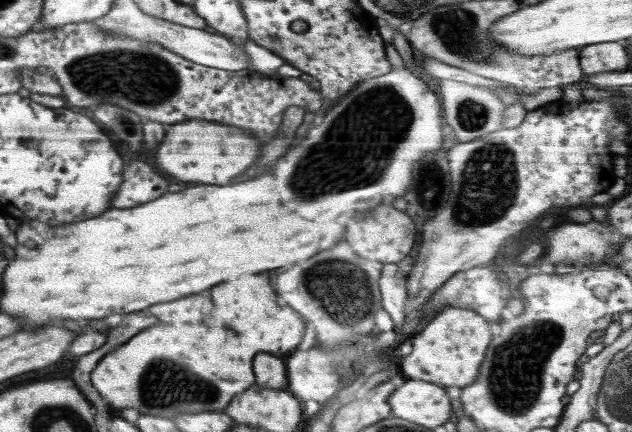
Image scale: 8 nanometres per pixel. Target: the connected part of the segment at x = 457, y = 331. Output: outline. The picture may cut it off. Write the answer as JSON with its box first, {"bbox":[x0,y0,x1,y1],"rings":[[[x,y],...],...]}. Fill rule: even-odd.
{"bbox":[401,306,492,387],"rings":[[[458,306],[445,307],[415,332],[410,355],[401,360],[401,371],[404,377],[408,375],[415,380],[440,383],[442,387],[466,387],[479,374],[478,369],[492,337],[490,323],[479,313]]]}

